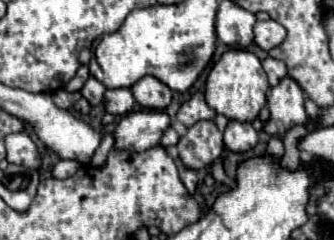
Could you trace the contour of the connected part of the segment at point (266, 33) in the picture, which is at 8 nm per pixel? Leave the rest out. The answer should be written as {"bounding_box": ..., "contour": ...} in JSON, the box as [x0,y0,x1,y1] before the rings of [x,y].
{"bounding_box":[255,20,285,50],"contour":[[[265,20],[255,24],[255,44],[263,50],[271,50],[279,46],[285,38],[285,28],[275,20]]]}

